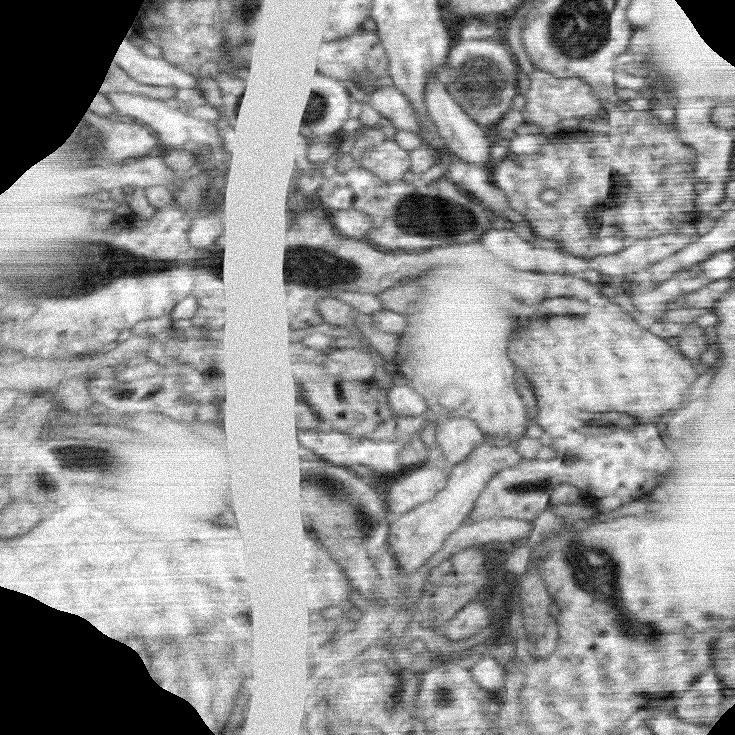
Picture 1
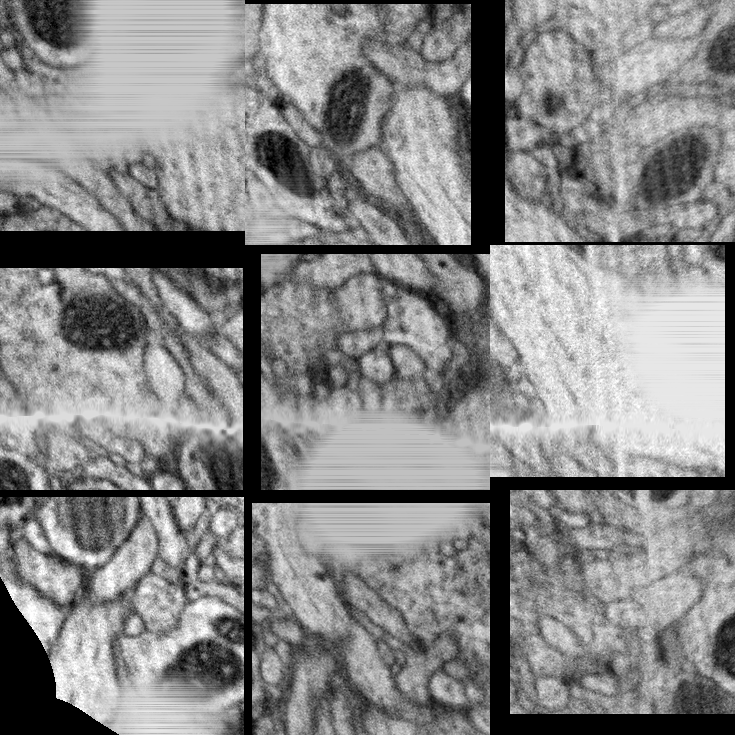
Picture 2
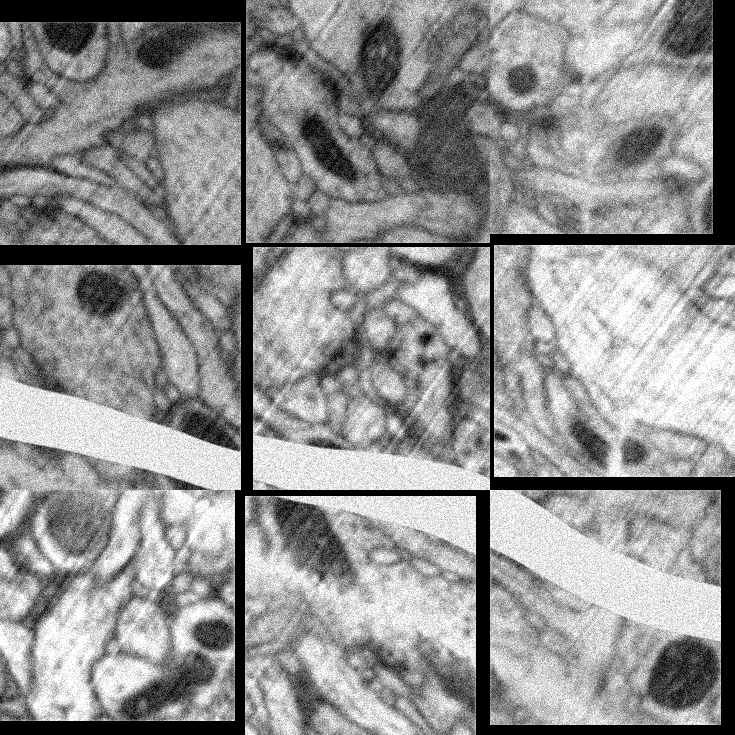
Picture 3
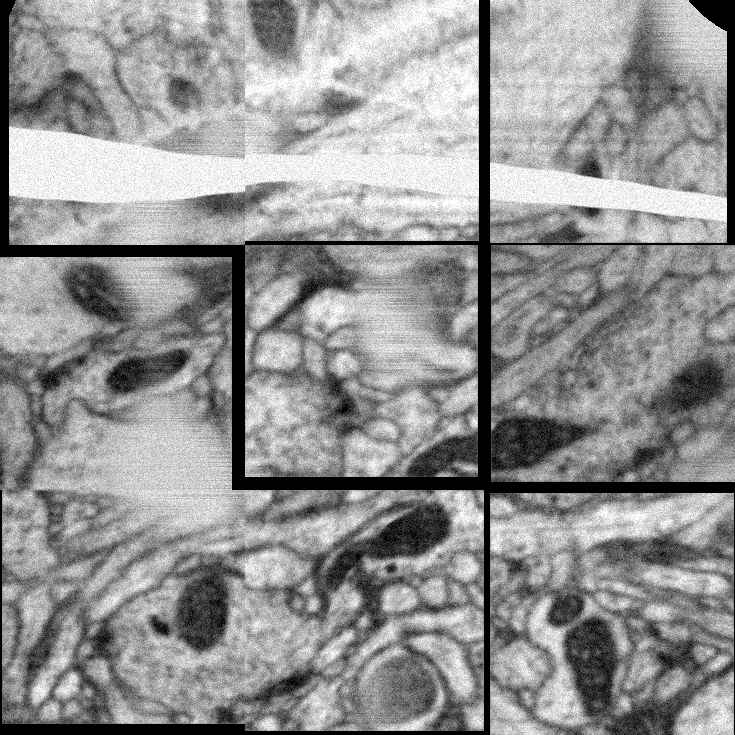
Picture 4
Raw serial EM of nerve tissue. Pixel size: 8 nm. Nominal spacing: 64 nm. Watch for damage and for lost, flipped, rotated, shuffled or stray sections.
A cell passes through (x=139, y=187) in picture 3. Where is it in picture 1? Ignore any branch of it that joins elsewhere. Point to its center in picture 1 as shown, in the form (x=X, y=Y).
(x=707, y=296)

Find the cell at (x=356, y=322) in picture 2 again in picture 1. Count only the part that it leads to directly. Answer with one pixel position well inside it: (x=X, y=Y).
(x=458, y=438)

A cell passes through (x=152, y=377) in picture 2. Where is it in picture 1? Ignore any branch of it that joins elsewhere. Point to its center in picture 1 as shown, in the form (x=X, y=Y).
(x=506, y=246)

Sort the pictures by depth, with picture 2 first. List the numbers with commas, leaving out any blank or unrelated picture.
2, 4, 3, 1

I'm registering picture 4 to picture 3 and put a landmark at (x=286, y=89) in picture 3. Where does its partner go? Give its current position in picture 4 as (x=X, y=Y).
(x=89, y=388)

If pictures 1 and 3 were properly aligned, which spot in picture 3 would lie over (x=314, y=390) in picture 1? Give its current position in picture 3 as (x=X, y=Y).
(x=436, y=390)

